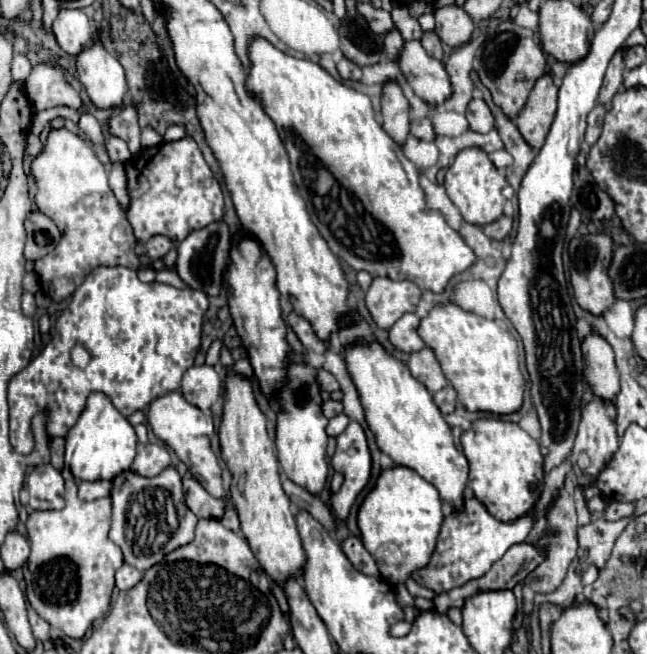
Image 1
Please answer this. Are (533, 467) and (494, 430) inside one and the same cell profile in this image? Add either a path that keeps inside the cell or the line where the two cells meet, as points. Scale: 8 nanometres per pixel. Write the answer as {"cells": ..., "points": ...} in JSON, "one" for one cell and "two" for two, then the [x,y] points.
{"cells":"one","points":[[514,449]]}

